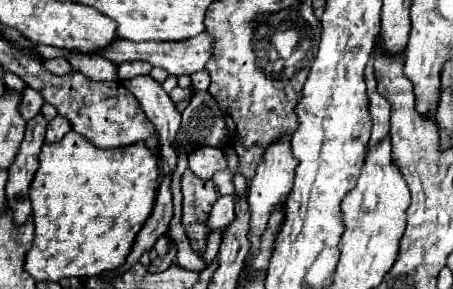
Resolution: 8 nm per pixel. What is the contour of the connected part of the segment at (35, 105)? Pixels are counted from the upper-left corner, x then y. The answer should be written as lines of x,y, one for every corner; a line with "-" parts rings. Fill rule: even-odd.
28,87
28,89
24,91
24,95
22,95
22,101
20,101
20,113
22,113
22,117
24,117
26,121
30,121
30,119
34,119
36,113
40,113
40,107
42,107
42,105
44,105
42,95

